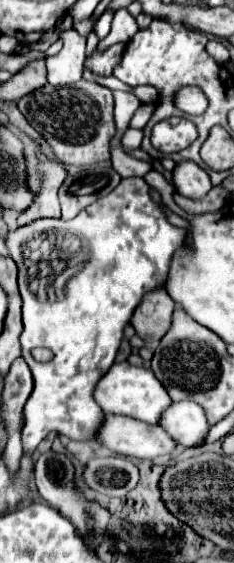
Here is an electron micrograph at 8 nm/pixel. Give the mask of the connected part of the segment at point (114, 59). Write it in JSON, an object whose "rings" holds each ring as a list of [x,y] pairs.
{"rings":[[[117,44],[117,46],[111,46],[111,50],[99,54],[97,50],[93,52],[93,56],[87,60],[87,66],[95,72],[95,74],[101,74],[101,76],[111,76],[113,74],[113,68],[121,62],[121,56],[123,56],[123,44]]]}

